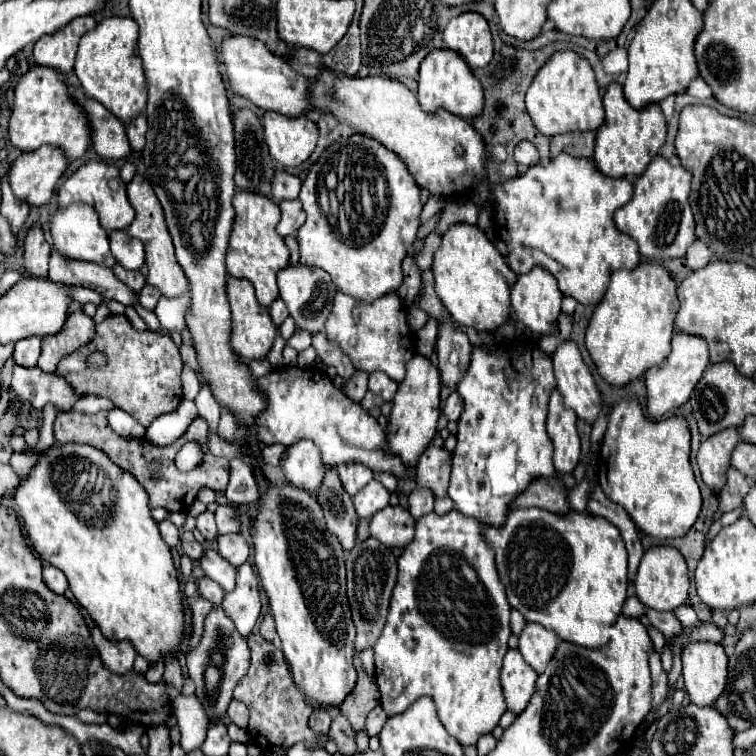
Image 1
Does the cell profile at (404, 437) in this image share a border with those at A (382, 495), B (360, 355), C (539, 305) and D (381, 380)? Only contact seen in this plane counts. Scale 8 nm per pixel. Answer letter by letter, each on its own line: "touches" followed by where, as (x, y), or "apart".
A: apart
B: touches (404, 368)
C: apart
D: touches (395, 392)

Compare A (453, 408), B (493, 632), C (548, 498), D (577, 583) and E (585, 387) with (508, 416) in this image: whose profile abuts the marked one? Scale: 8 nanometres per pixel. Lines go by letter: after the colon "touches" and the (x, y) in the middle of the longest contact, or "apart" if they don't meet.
A: touches (462, 404)
B: touches (467, 515)
C: touches (527, 486)
D: touches (496, 525)
E: touches (553, 372)

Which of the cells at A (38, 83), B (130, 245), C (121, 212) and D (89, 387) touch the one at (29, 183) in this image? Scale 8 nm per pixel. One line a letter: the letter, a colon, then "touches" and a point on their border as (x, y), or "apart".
A: touches (49, 145)
B: apart
C: touches (56, 188)
D: apart

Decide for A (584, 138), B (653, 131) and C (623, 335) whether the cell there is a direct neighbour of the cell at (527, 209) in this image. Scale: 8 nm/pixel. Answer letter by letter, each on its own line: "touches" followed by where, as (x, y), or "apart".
A: touches (572, 155)
B: touches (608, 175)
C: touches (610, 279)

